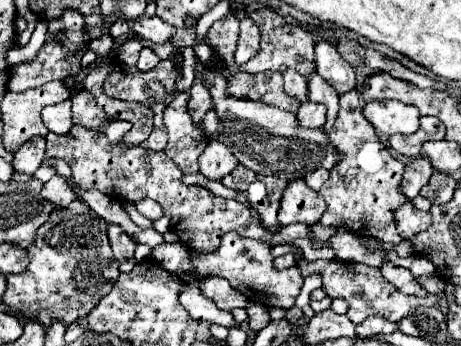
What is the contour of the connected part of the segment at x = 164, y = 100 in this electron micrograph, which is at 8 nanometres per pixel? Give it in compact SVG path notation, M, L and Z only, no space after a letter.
M160 61L160 63L158 63L152 71L148 71L148 73L142 73L142 71L138 71L136 67L128 67L128 65L120 65L120 63L118 63L118 65L108 73L108 77L106 77L104 85L102 85L102 91L104 91L108 97L122 99L122 101L140 101L140 103L148 105L148 107L154 111L154 129L152 129L150 137L148 137L144 143L140 143L139 146L152 151L165 150L166 143L160 143L160 139L166 141L166 127L164 127L164 123L162 123L162 113L164 113L164 109L170 105L170 101L174 99L174 93L176 93L176 91L174 91L174 83L176 83L176 79L178 79L178 75L176 75L174 65L172 65L170 61Z

